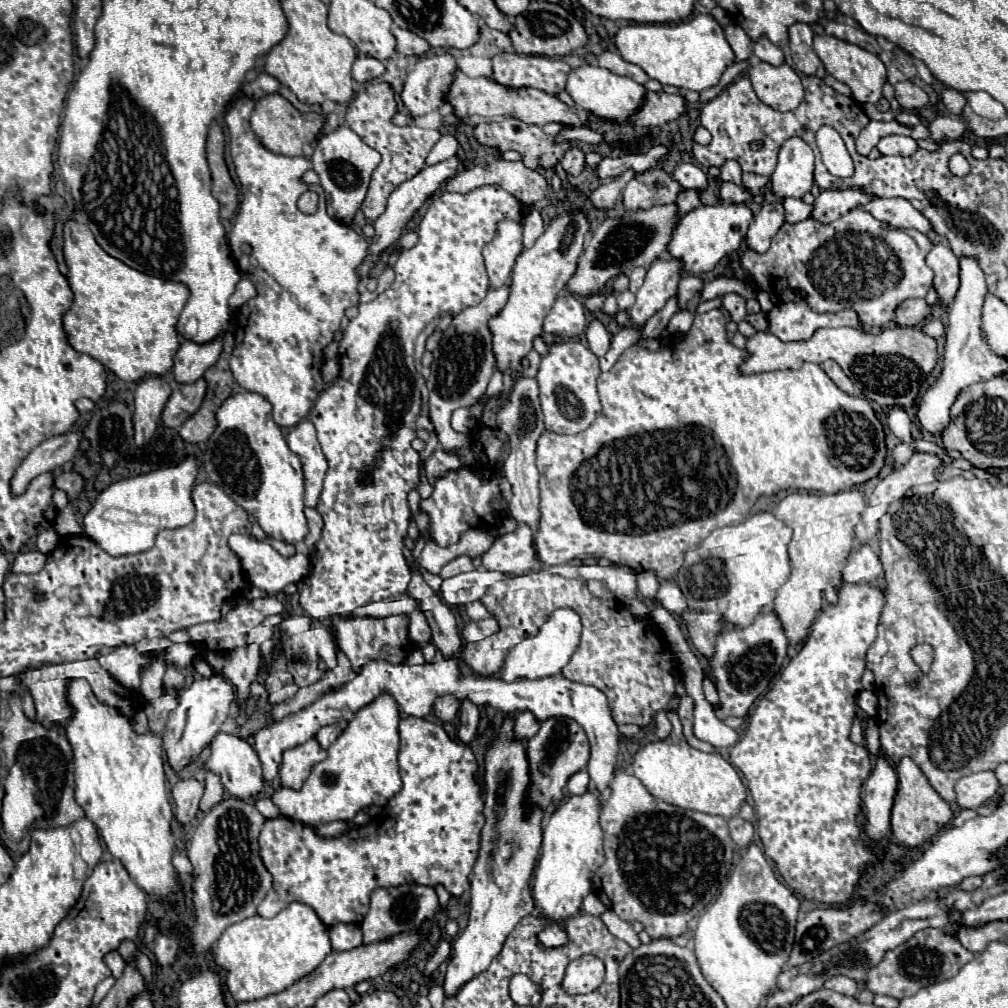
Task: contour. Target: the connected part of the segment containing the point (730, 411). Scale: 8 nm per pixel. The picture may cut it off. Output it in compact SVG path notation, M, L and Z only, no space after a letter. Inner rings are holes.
M710 310L706 314L696 314L692 328L680 338L672 340L670 350L662 346L662 350L652 352L646 348L630 346L620 360L614 364L612 370L602 372L598 378L598 394L602 402L600 416L592 422L592 426L580 434L574 436L560 436L554 432L544 432L538 440L538 470L540 470L540 528L534 534L534 544L538 550L538 558L552 566L552 564L566 564L570 560L584 560L584 558L606 558L612 564L628 566L634 572L654 572L658 580L670 580L678 574L680 566L684 564L684 554L692 548L698 548L702 540L708 536L704 528L716 530L724 526L738 526L746 518L758 514L758 512L770 512L776 516L778 504L792 492L808 492L808 494L836 494L846 492L848 488L854 488L858 484L864 484L872 478L876 478L886 462L886 436L880 418L872 410L870 402L866 398L848 396L842 392L822 370L818 364L804 364L798 370L780 370L780 372L762 372L752 376L742 376L738 370L738 364L748 358L746 350L736 348L726 340L726 320L720 310ZM600 482L614 482L616 490L602 500ZM636 486L646 488L646 504L642 500L642 494L636 492Z

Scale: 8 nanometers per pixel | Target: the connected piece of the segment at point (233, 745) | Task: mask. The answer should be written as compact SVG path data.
M218 732L214 736L214 740L210 742L210 756L208 760L204 762L204 770L208 772L214 772L220 776L222 780L222 786L236 798L252 798L256 796L258 792L262 792L262 768L260 768L260 760L254 752L254 748L238 738L238 736L232 736L232 734L226 734L226 732Z

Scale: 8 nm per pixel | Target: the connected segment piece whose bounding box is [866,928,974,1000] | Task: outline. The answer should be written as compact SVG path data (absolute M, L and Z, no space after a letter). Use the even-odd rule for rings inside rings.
M924 928L924 930L916 932L908 942L904 942L904 944L886 952L884 960L868 972L866 986L874 994L886 994L886 996L894 996L894 998L902 1000L906 996L916 994L924 986L930 986L934 982L942 982L944 978L956 976L956 972L972 956L974 954L970 954L966 948L962 948L962 944L956 940L956 936L948 934L946 930ZM956 948L958 948L958 952L956 952Z

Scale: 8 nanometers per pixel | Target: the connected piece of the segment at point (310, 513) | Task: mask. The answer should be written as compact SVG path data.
M306 508L306 518L308 518L308 528L310 528L310 532L308 532L308 536L304 538L304 544L312 550L314 548L314 544L318 542L318 538L320 538L320 532L322 532L322 516L316 512L316 508Z

